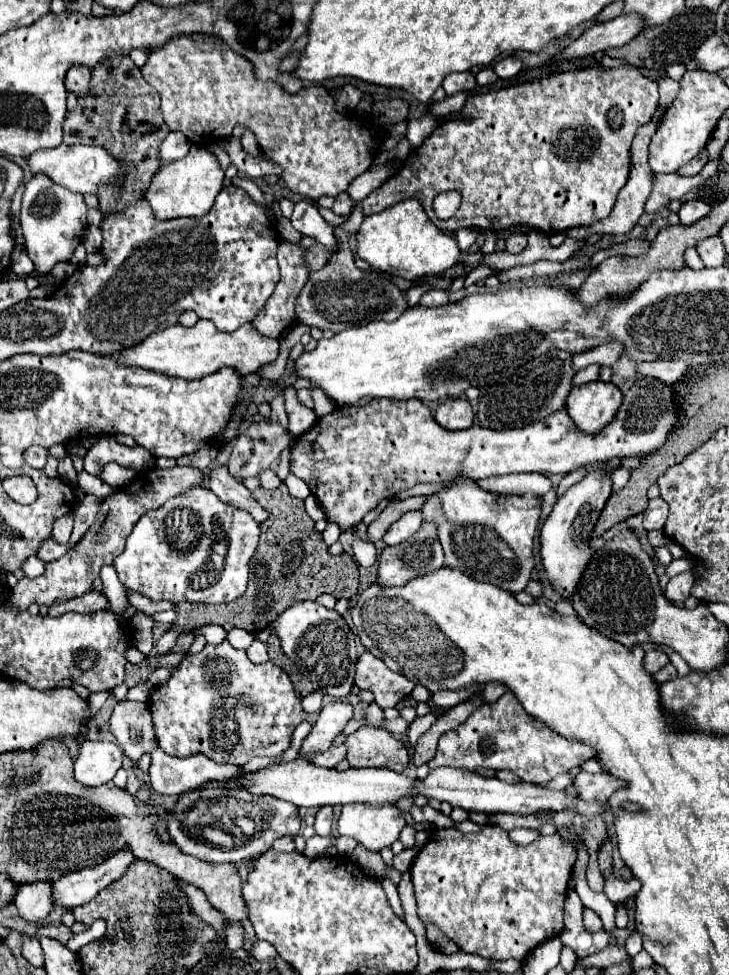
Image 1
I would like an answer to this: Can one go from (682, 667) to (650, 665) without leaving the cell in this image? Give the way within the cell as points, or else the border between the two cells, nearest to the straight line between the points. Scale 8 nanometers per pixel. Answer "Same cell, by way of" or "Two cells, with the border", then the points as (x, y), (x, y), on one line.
Two cells, with the border (656, 648), (662, 650), (663, 653), (667, 653), (670, 662)

